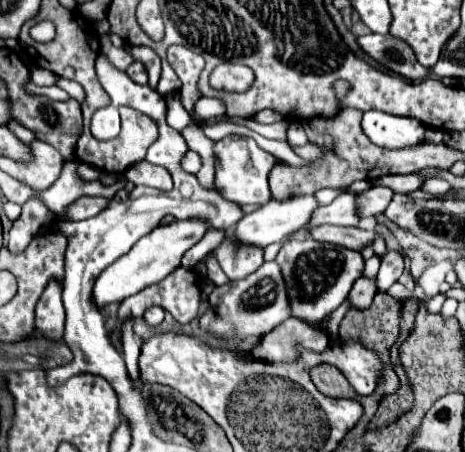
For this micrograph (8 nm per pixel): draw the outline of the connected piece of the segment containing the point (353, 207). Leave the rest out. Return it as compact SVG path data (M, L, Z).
M347 192L341 194L337 200L333 200L329 206L321 206L315 210L311 224L295 234L291 234L287 240L295 238L295 240L305 240L309 238L309 228L311 226L319 226L319 224L337 224L337 226L357 226L359 224L359 216L357 216L357 202L355 202L357 194L355 192Z

